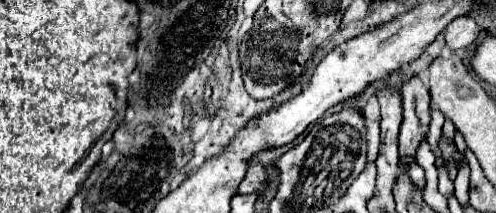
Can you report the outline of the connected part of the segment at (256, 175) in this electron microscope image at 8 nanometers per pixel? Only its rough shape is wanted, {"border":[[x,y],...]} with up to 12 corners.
{"border":[[261,165],[247,167],[237,193],[255,193],[267,175]]}

